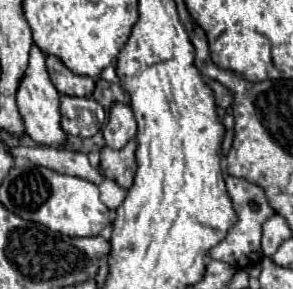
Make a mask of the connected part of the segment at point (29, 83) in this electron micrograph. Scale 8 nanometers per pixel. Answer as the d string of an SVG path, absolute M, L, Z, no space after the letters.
M32 46L32 52L30 52L30 66L26 70L26 76L18 88L18 94L16 94L16 102L18 102L18 108L20 108L20 114L24 118L24 124L26 124L26 132L28 136L36 142L36 144L42 144L42 146L64 146L66 140L68 140L68 134L62 130L62 114L60 114L60 92L54 88L54 84L50 82L48 78L48 72L46 72L46 64L44 64L44 54Z

